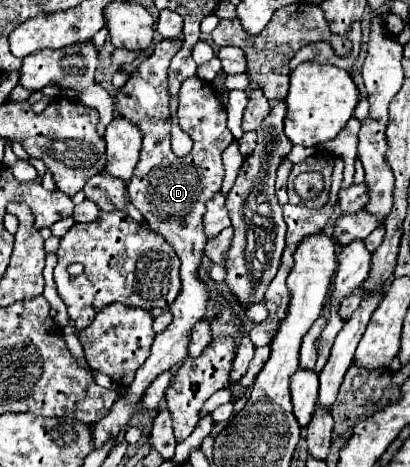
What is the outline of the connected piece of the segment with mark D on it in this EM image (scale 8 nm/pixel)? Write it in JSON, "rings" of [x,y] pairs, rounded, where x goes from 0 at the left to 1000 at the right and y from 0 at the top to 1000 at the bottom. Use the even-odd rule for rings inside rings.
{"rings":[[[393,86],[378,94],[373,111],[329,146],[290,201],[280,206],[285,240],[295,253],[324,261],[349,283],[349,321],[344,343],[329,360],[329,373],[310,398],[315,424],[324,441],[354,463],[363,488],[393,501],[427,535],[441,557],[441,625],[427,647],[412,655],[422,672],[417,694],[378,719],[368,741],[368,758],[359,775],[334,792],[329,814],[310,827],[310,839],[276,865],[271,882],[222,912],[227,921],[227,955],[251,959],[261,946],[280,946],[285,934],[310,916],[315,899],[324,895],[329,878],[339,874],[339,857],[359,827],[402,792],[417,792],[427,779],[456,771],[456,741],[466,724],[466,698],[485,690],[510,651],[510,617],[485,600],[485,570],[500,535],[500,501],[495,501],[495,450],[505,450],[505,433],[539,407],[544,390],[544,351],[539,325],[573,300],[568,287],[554,278],[554,240],[534,218],[524,188],[471,163],[441,180],[437,193],[437,227],[432,253],[437,270],[471,296],[466,330],[437,338],[422,330],[412,308],[412,278],[417,278],[417,244],[412,244],[412,206],[402,188],[407,146],[417,124],[441,103],[437,86]]]}

